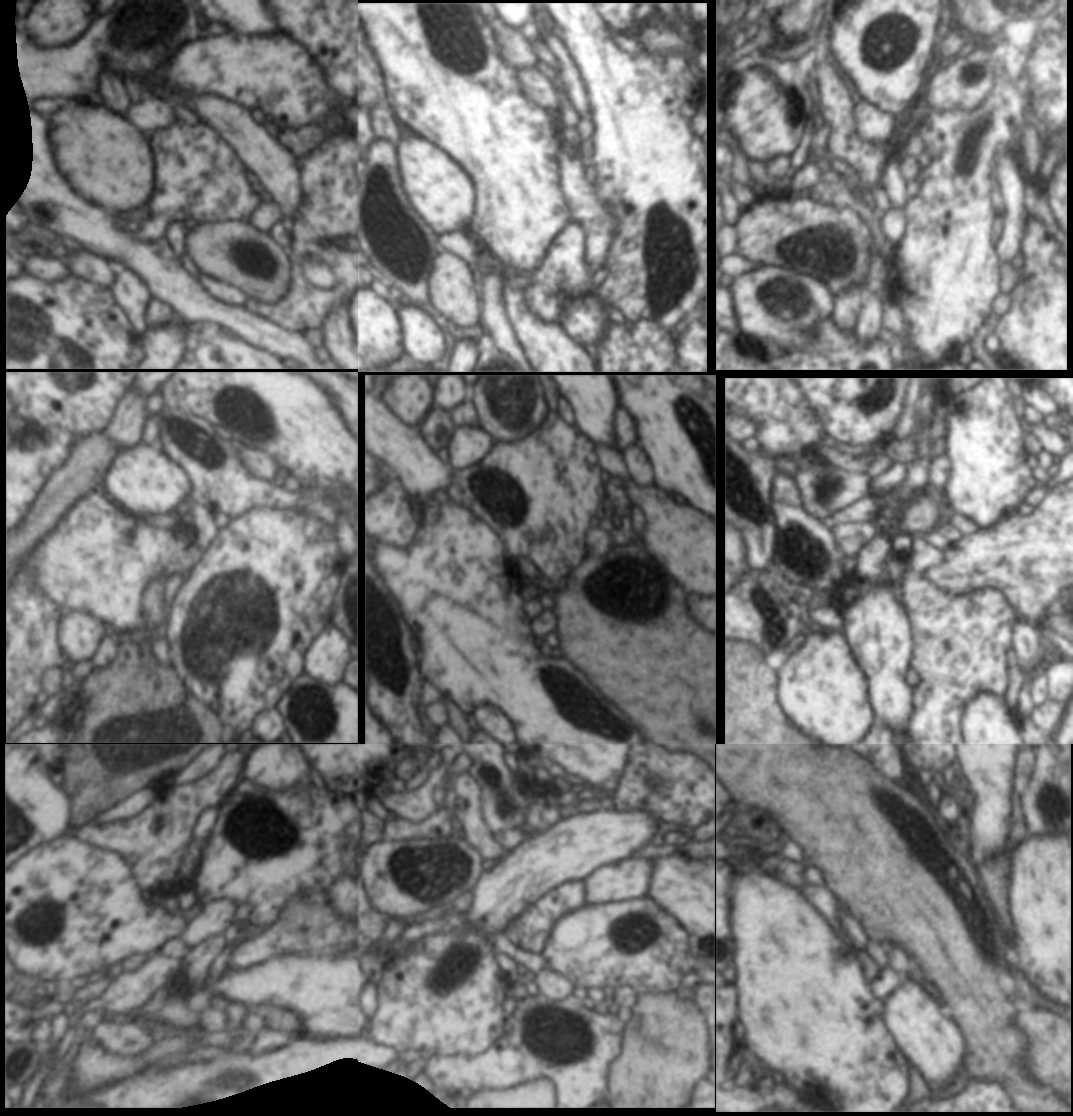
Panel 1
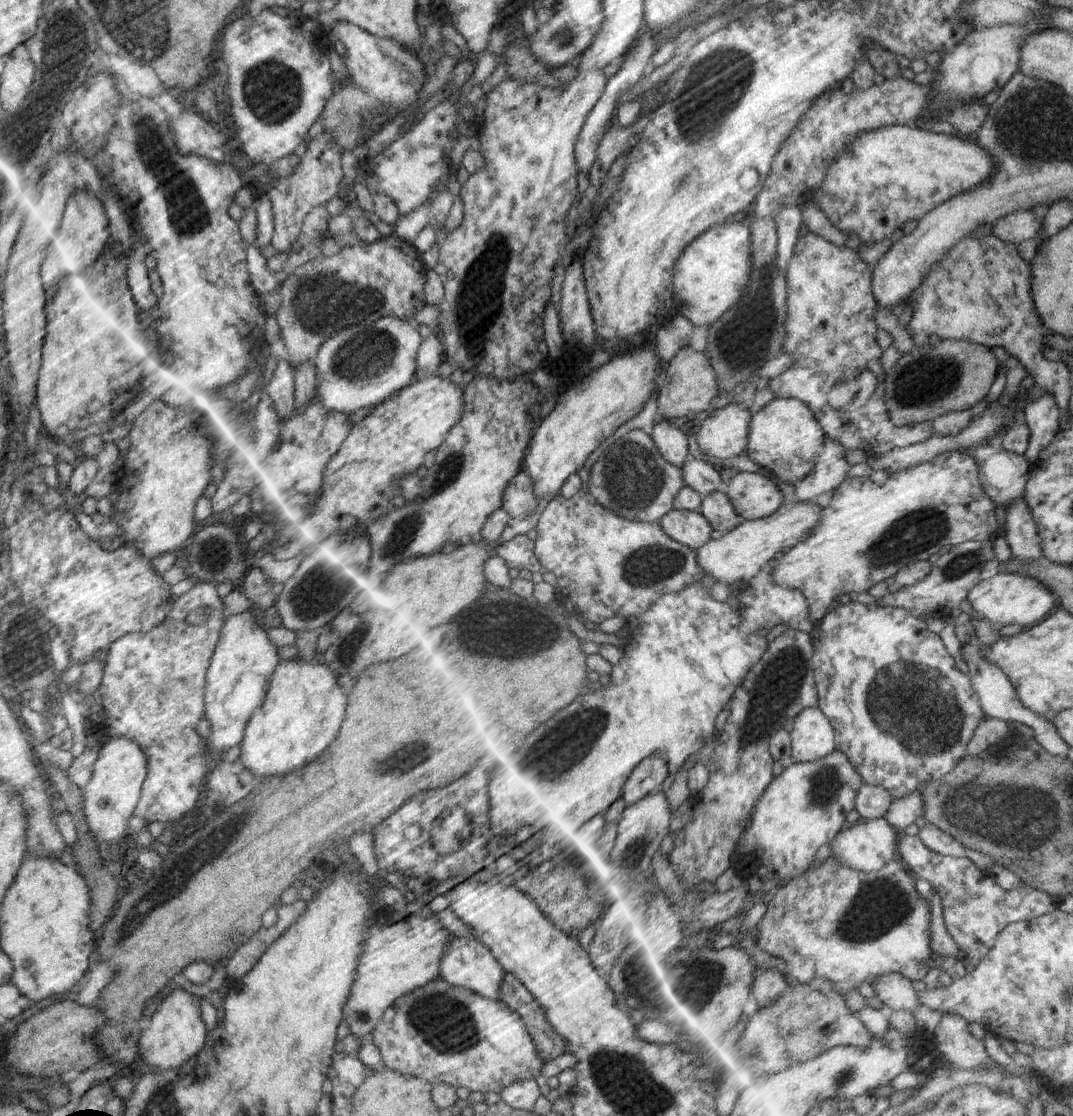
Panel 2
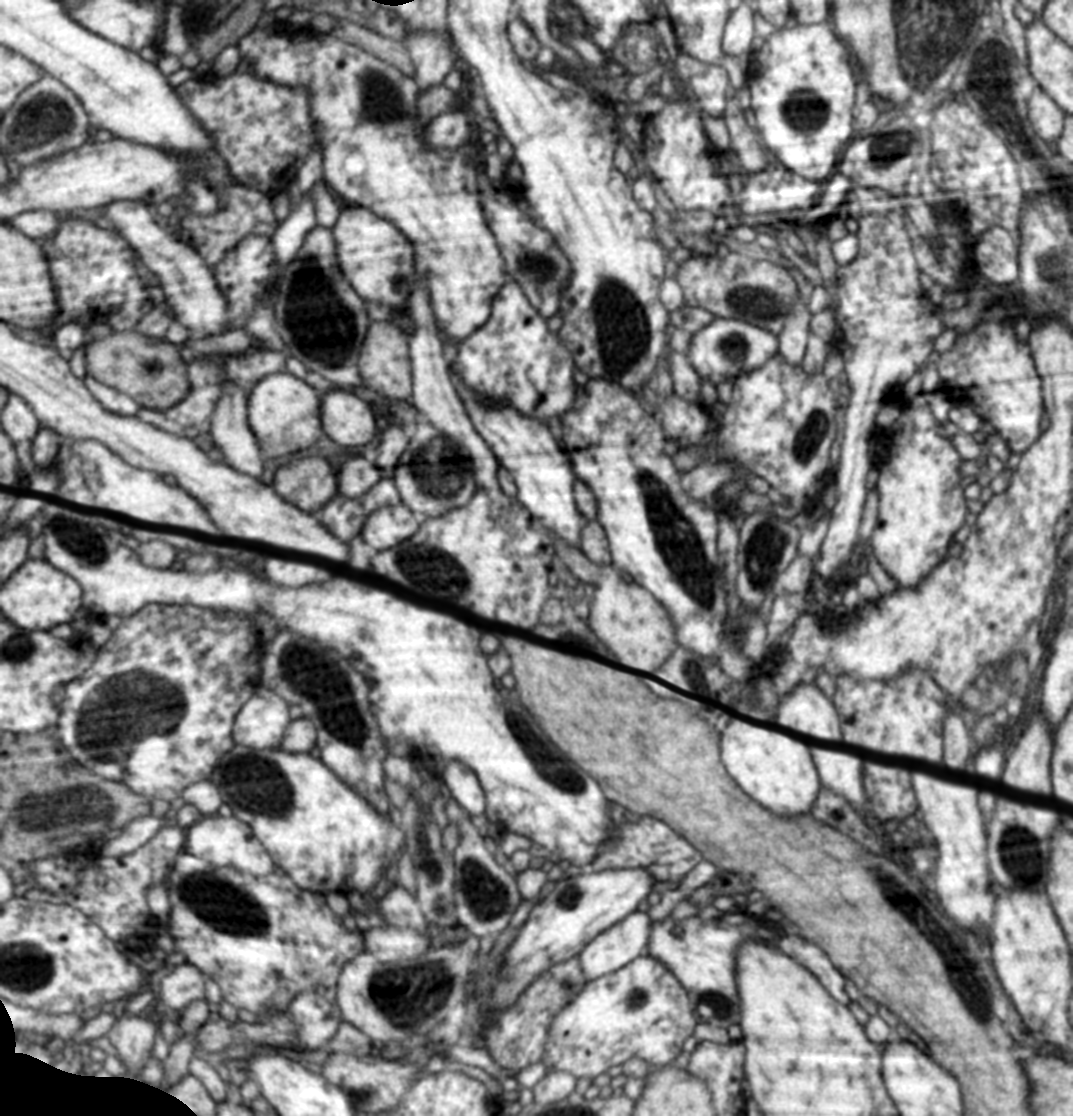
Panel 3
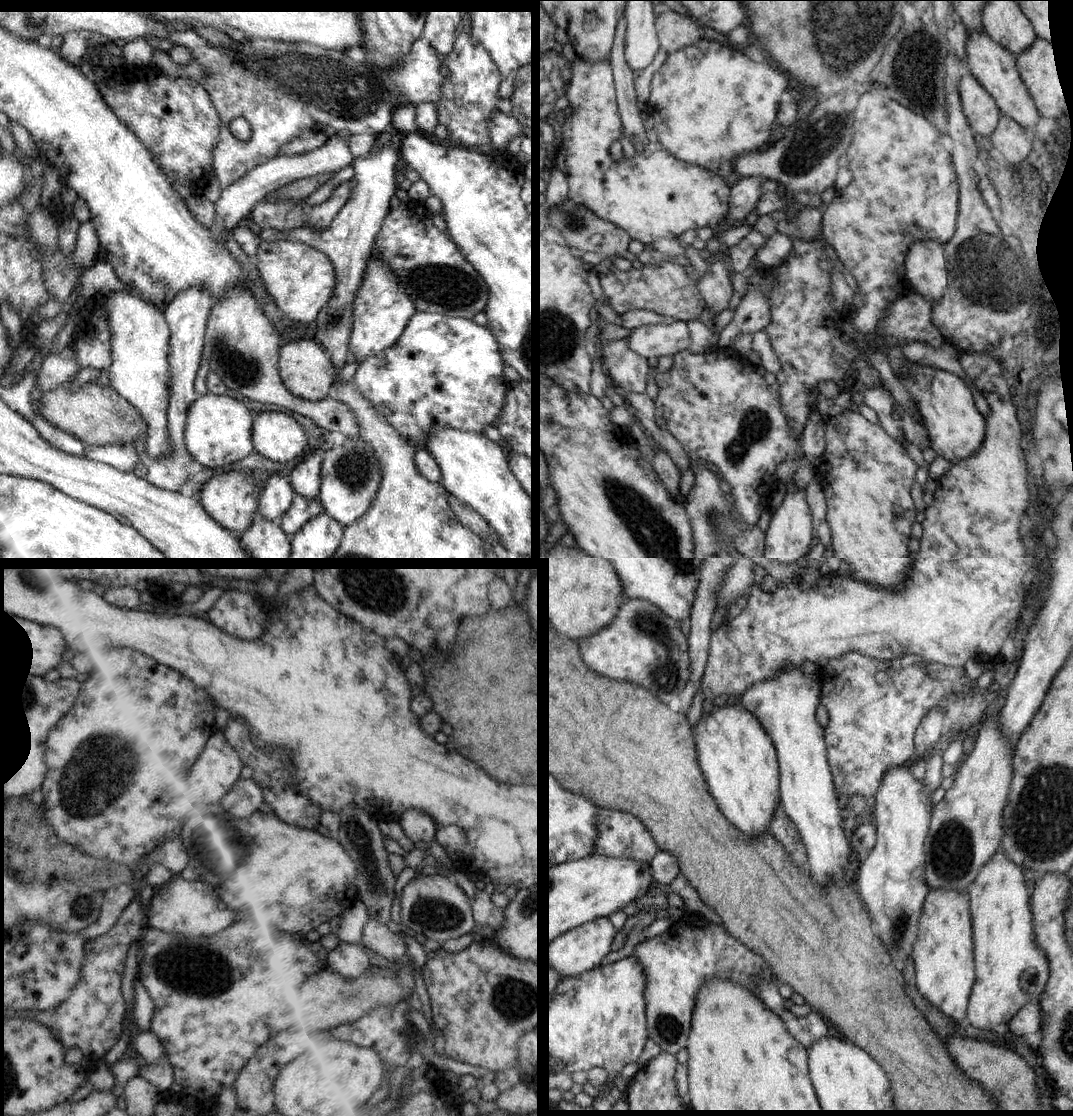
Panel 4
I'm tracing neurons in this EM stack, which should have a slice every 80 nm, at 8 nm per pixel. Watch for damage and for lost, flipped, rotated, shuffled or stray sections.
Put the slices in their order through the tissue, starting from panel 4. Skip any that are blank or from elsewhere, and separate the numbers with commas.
4, 3, 1, 2

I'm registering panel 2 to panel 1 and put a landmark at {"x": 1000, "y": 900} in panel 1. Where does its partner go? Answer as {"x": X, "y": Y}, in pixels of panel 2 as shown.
{"x": 96, "y": 919}

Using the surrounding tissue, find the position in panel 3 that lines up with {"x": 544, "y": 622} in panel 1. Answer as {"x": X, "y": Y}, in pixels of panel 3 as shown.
{"x": 503, "y": 658}

